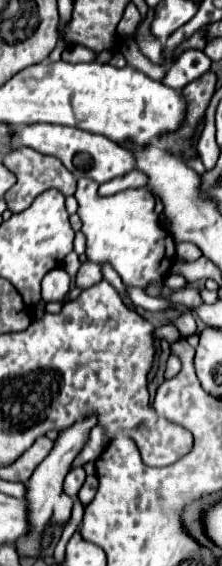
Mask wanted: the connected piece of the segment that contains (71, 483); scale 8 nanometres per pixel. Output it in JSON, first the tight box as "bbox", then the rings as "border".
{"bbox":[65,467,85,497],"border":[[[83,467],[71,469],[69,475],[65,477],[65,493],[67,493],[69,497],[77,497],[83,481],[85,481],[85,469],[83,469]]]}

